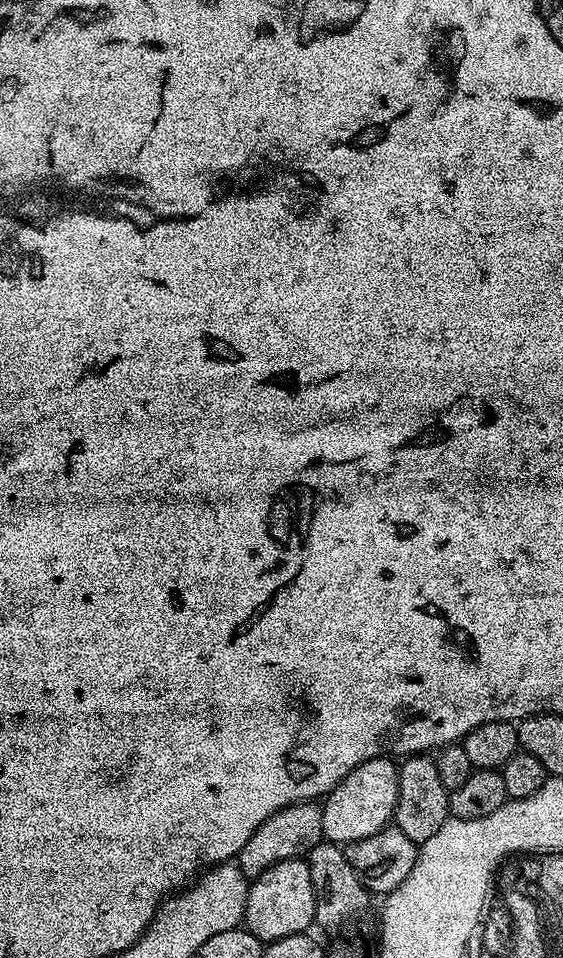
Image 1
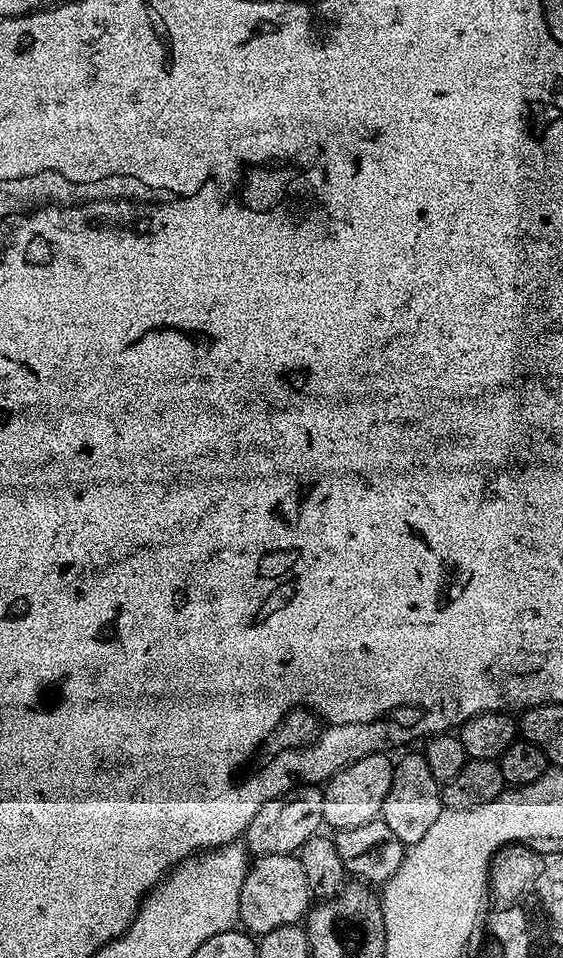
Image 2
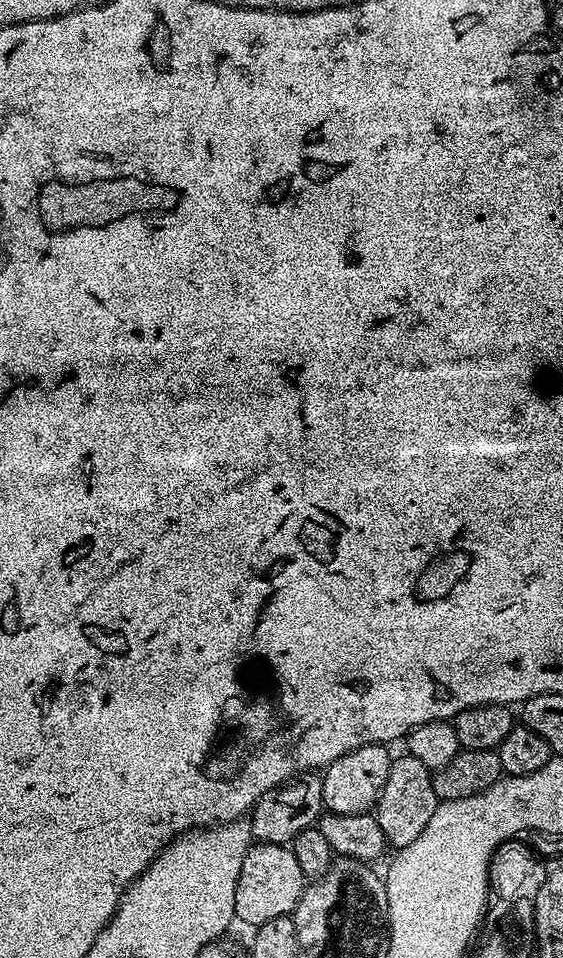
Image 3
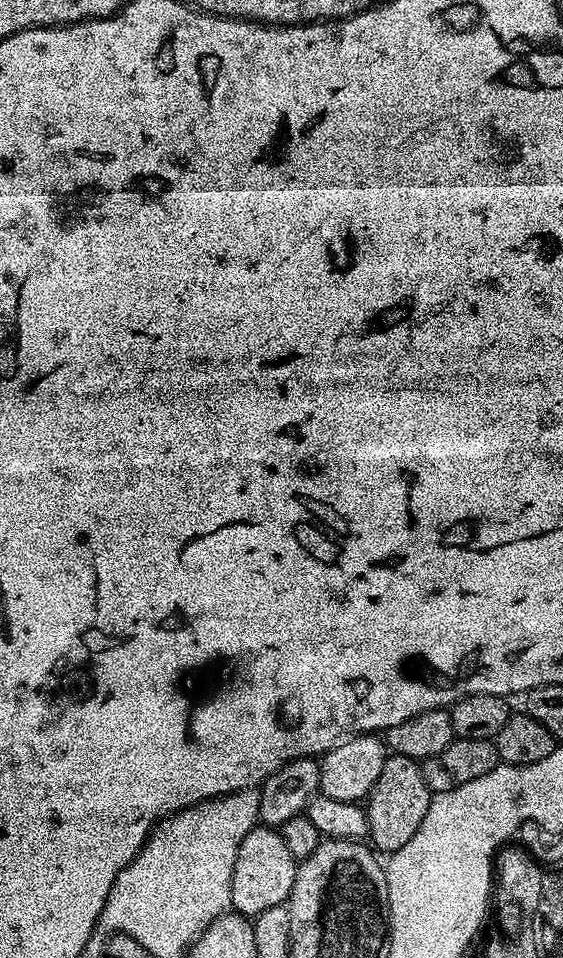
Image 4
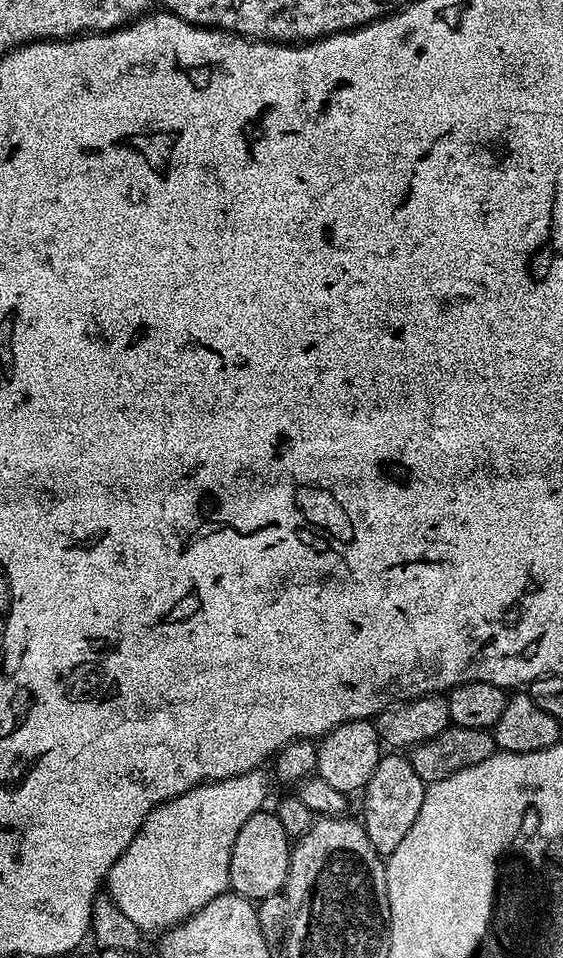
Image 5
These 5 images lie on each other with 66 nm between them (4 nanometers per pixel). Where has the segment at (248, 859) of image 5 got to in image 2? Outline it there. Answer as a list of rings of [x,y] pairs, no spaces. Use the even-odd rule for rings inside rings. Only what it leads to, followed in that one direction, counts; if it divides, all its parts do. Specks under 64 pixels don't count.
[[[299,855],[258,856],[249,863],[246,882],[242,882],[239,923],[249,933],[262,937],[270,930],[278,930],[280,926],[300,924],[307,917],[313,900]]]

